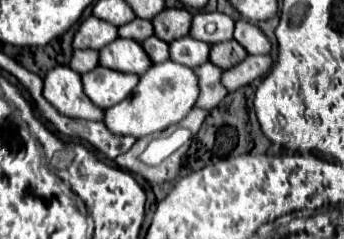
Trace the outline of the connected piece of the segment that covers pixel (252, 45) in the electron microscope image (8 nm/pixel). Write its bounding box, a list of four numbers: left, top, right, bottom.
[233,19,271,53]

